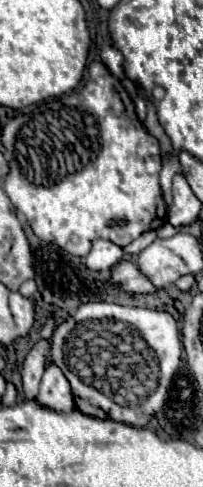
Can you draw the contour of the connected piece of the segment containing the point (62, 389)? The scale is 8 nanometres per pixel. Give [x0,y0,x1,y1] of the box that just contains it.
[36,363,74,413]

